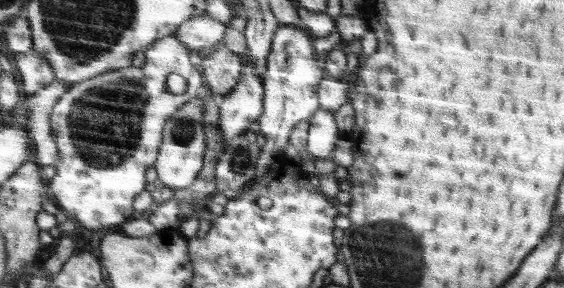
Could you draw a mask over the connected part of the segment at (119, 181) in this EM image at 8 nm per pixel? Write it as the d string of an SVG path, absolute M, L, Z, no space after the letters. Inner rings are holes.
M173 35L148 48L147 61L142 68L133 66L121 72L107 72L71 86L51 115L53 138L59 145L60 159L56 164L57 174L49 182L49 190L59 200L62 210L90 231L103 228L113 230L117 226L121 229L125 223L137 218L139 213L133 207L135 196L147 190L147 172L159 160L165 141L165 125L181 105L199 94L203 79L204 76L189 62L188 46ZM171 74L179 74L187 81L187 90L182 94L174 94L169 90L167 80Z

